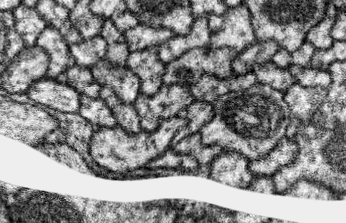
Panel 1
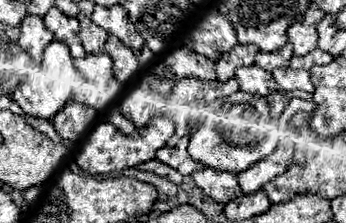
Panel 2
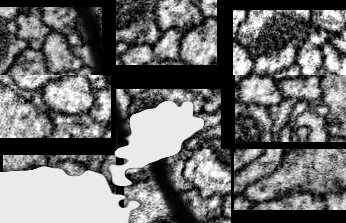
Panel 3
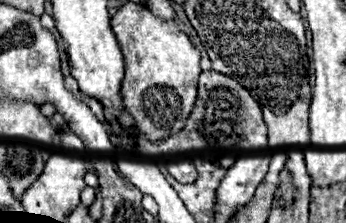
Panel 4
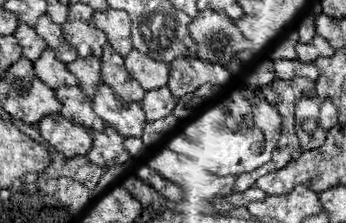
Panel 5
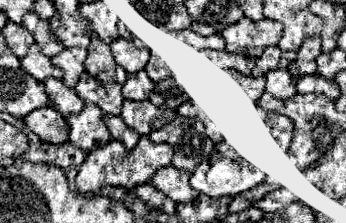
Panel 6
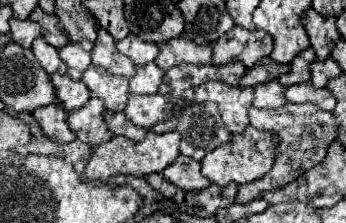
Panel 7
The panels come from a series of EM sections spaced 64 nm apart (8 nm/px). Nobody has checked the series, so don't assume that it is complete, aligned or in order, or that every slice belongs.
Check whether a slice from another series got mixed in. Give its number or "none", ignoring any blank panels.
4

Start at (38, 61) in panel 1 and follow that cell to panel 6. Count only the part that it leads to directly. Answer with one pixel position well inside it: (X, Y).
(11, 90)

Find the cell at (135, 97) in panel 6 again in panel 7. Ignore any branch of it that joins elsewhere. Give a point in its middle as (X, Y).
(147, 81)

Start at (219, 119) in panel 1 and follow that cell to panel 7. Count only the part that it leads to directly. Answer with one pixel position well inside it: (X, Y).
(248, 157)

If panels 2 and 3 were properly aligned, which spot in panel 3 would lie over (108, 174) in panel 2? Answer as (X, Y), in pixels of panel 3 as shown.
(143, 175)

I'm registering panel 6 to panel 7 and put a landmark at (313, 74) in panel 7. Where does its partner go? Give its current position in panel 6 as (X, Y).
(321, 66)

